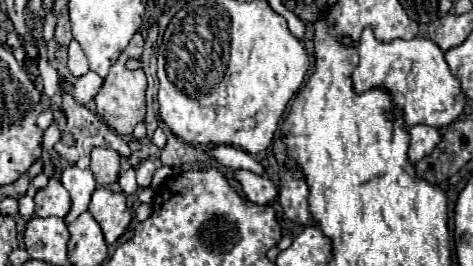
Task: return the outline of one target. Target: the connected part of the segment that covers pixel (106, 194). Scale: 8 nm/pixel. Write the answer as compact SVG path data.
M96 188L90 202L90 214L100 224L108 246L112 246L120 236L128 232L132 220L126 206L126 196L108 188Z

